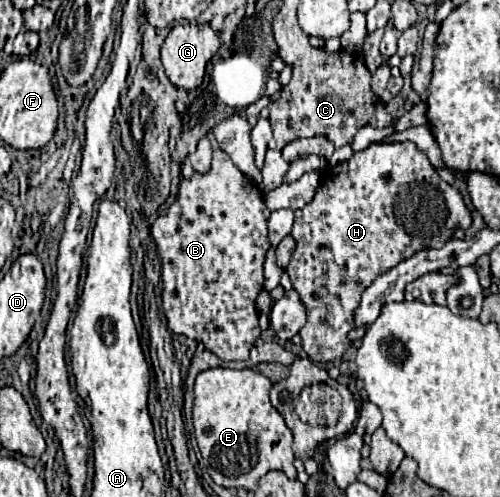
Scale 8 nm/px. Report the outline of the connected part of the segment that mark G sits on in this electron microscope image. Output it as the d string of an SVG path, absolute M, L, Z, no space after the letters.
M198 24L198 26L174 26L162 46L162 64L166 70L168 80L176 88L184 90L194 90L202 84L204 70L208 60L216 54L220 48L220 38L218 34L210 28L210 24Z

